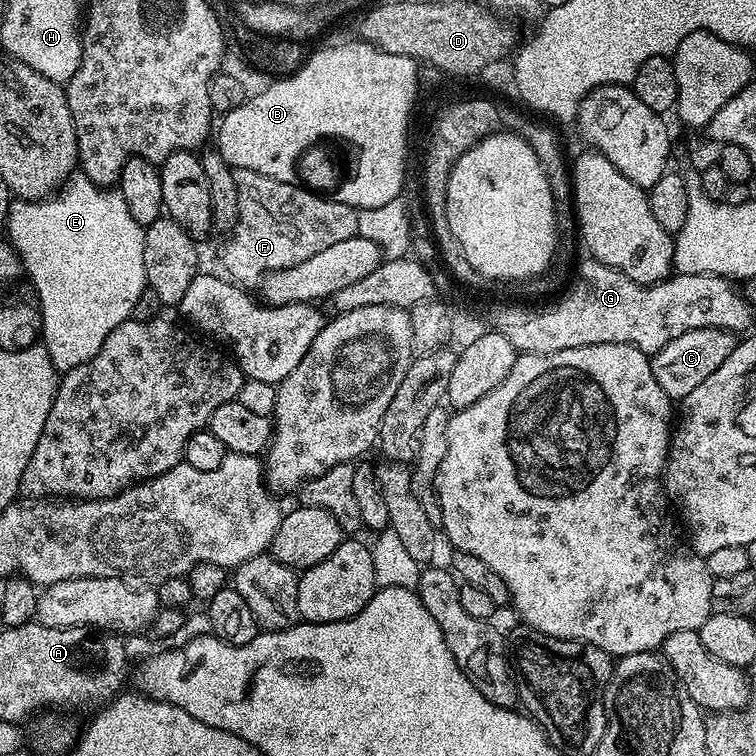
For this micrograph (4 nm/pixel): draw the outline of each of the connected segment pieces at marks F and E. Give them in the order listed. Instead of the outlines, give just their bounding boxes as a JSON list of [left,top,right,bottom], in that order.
[[220,169,357,286],[6,174,148,374]]

